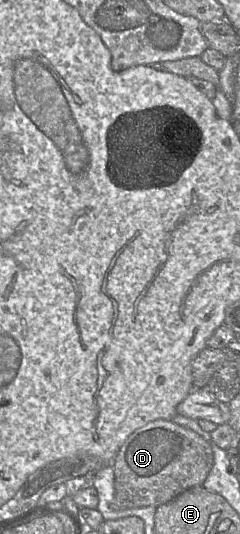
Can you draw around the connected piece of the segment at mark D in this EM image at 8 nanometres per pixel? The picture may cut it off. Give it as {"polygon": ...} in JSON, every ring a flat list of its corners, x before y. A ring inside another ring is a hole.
{"polygon":[[157,419,132,432,114,460,115,504,121,509,158,507,185,490,202,486,214,464,211,446,196,432]]}

